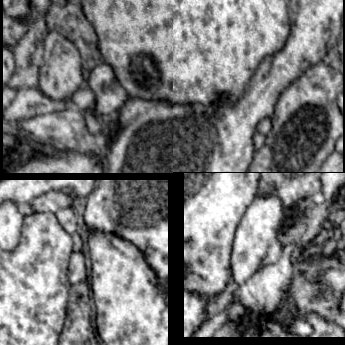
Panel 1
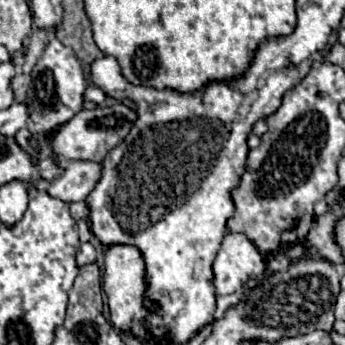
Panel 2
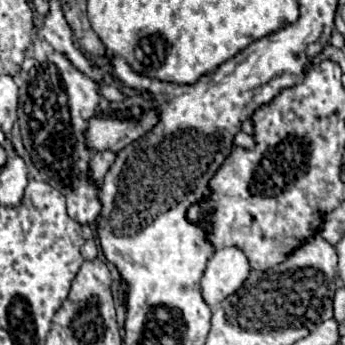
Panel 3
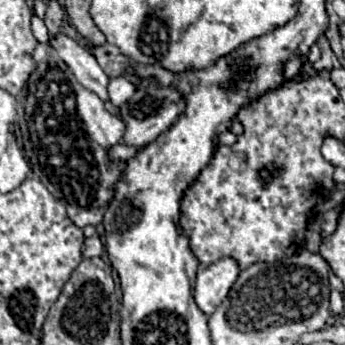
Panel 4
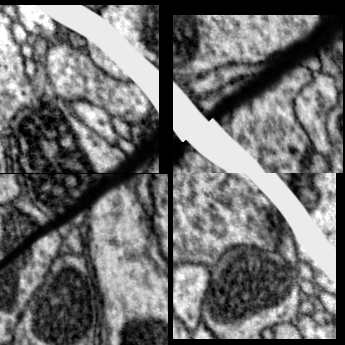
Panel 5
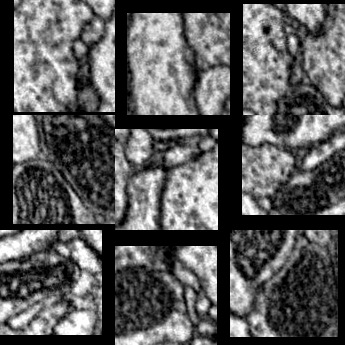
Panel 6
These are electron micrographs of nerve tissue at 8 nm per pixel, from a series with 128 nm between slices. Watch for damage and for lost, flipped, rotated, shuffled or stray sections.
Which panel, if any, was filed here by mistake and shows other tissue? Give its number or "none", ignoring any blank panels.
none

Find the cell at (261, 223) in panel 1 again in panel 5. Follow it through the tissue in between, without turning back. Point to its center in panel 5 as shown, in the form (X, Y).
(189, 282)

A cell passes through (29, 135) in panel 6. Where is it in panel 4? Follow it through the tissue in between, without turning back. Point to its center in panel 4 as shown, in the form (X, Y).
(10, 167)

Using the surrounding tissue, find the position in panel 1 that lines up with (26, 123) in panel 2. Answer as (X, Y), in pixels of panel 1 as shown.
(28, 123)

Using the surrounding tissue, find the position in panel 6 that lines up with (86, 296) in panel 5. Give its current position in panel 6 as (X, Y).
(328, 290)

